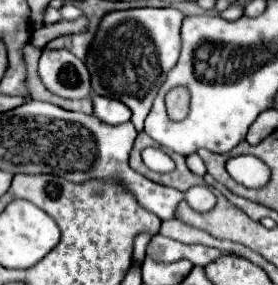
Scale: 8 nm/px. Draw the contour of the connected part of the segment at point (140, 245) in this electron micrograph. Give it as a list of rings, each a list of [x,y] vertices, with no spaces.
[[[139,233],[139,235],[135,237],[135,253],[133,253],[135,263],[143,263],[143,259],[145,259],[145,249],[147,249],[147,245],[149,245],[151,239],[153,239],[151,233]]]

